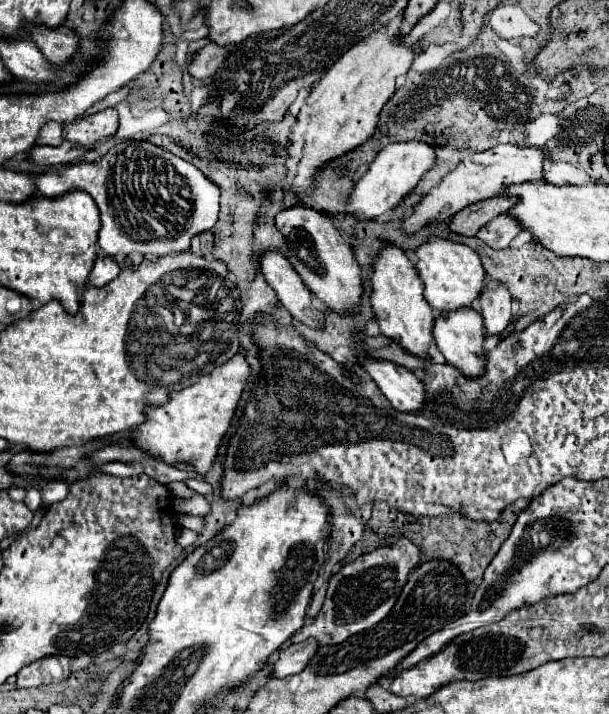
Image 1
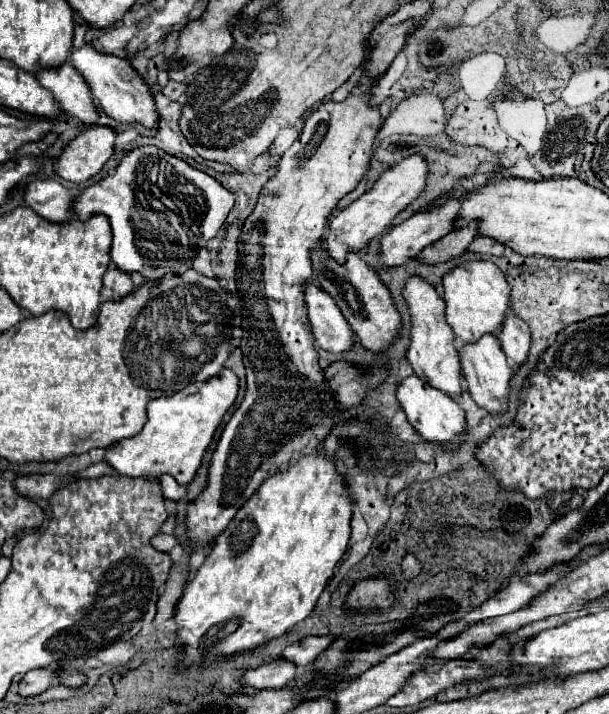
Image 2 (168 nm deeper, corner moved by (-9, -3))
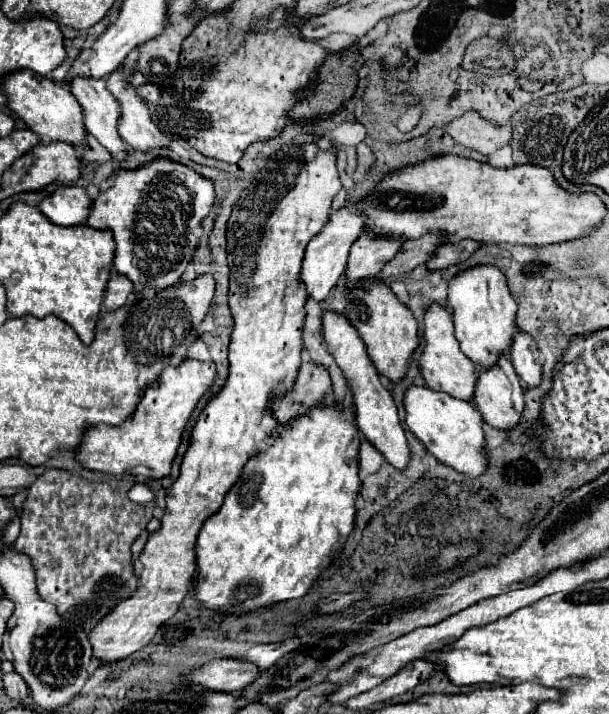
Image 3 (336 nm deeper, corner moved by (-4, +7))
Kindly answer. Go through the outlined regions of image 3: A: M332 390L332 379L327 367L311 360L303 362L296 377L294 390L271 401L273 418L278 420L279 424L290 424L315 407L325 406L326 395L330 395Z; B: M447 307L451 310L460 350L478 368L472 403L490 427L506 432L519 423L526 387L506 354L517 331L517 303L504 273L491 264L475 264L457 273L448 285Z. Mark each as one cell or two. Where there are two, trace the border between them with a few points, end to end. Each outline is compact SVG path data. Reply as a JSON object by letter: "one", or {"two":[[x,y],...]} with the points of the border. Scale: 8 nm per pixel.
{"A":"one","B":{"two":[[505,353],[501,353],[490,366],[478,369]]}}

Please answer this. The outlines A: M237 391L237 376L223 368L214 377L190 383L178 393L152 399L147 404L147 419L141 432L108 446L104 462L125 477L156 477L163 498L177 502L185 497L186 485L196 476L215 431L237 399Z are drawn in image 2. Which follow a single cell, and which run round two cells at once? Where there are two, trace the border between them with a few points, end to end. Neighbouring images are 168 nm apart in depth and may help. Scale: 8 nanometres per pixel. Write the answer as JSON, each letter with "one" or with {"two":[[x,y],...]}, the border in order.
{"A":{"two":[[158,480],[163,474],[168,473],[185,486]]}}

